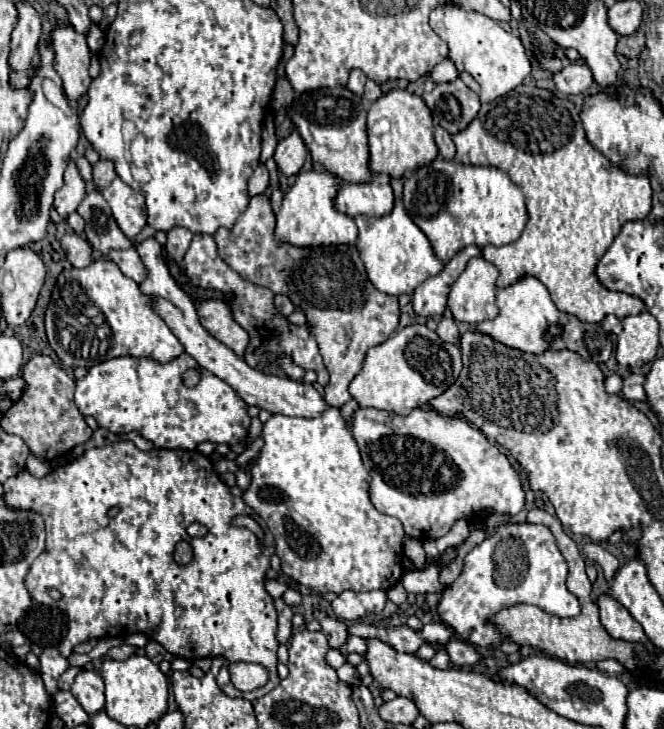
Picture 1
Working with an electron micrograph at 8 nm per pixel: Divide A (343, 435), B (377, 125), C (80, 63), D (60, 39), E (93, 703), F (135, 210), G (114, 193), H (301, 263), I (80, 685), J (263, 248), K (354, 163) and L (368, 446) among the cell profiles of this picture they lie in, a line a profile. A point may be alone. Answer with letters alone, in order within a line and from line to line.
A
B
C D
E I
F G
H J
K
L

